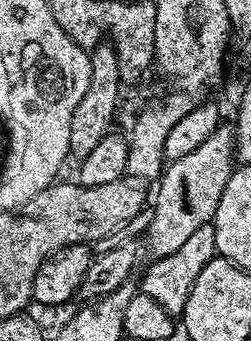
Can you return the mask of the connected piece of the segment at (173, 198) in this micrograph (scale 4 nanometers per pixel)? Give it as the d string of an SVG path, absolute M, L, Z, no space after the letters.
M225 125L217 126L211 137L199 145L199 149L187 153L187 157L172 160L166 166L156 184L157 196L151 199L151 225L143 236L143 251L149 254L150 260L162 259L175 253L175 249L185 244L191 233L212 223L215 209L219 209L219 197L223 197L223 189L227 189L227 181L234 166L235 131L232 126Z

